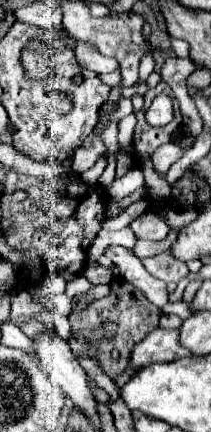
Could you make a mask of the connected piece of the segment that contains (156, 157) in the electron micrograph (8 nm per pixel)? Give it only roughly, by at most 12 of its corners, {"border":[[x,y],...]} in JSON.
{"border":[[167,143],[153,151],[153,171],[165,175],[185,151]]}

